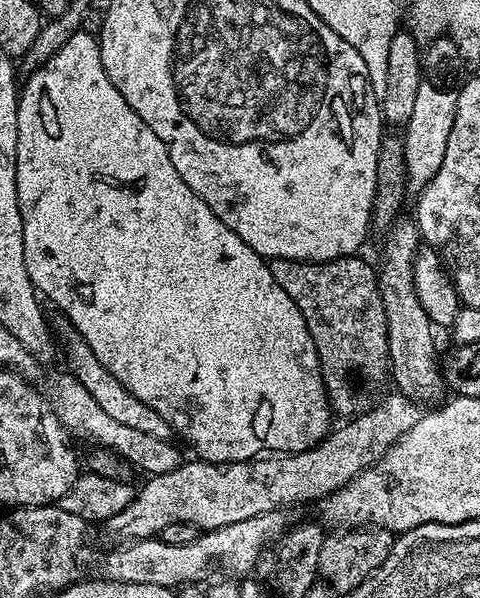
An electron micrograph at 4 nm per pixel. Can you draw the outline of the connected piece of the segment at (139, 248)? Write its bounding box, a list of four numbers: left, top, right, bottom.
[16,30,334,463]

